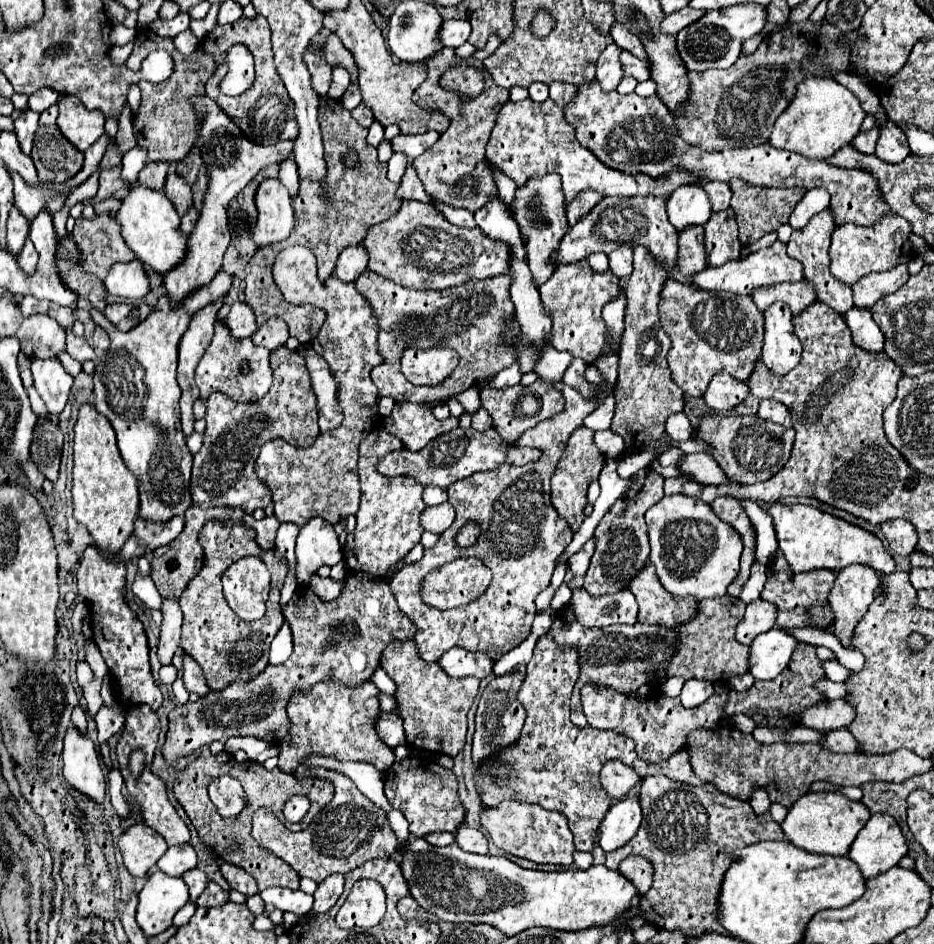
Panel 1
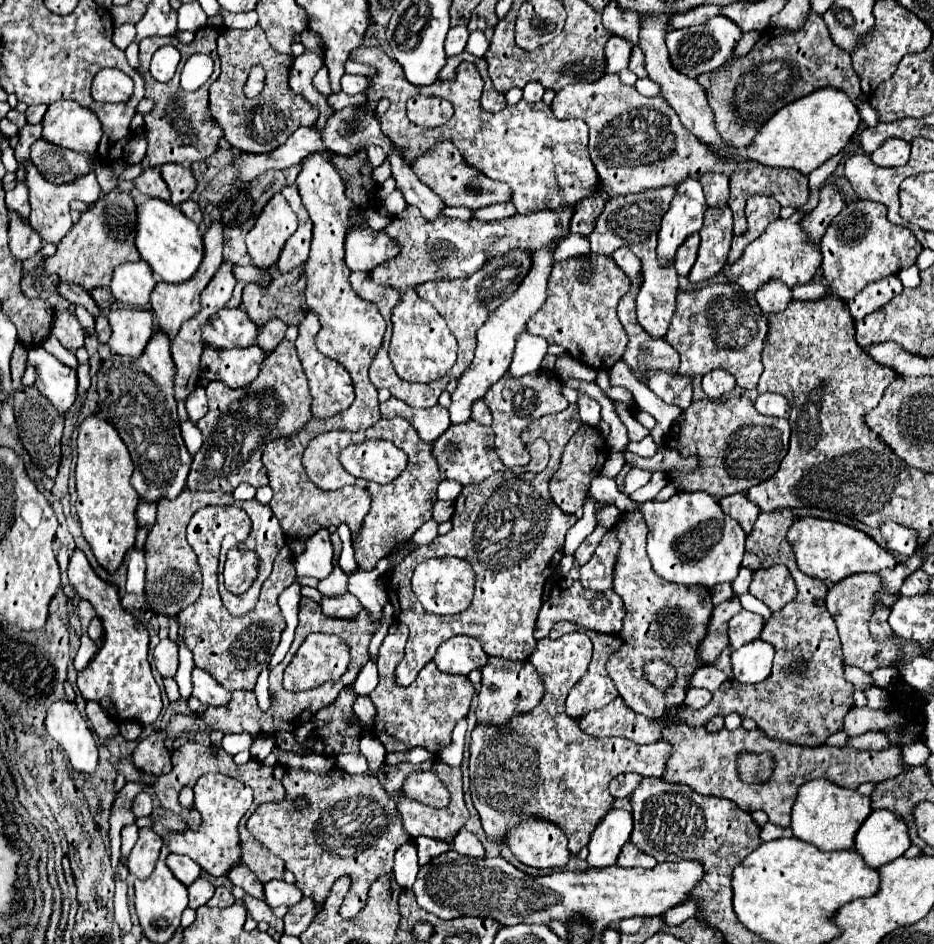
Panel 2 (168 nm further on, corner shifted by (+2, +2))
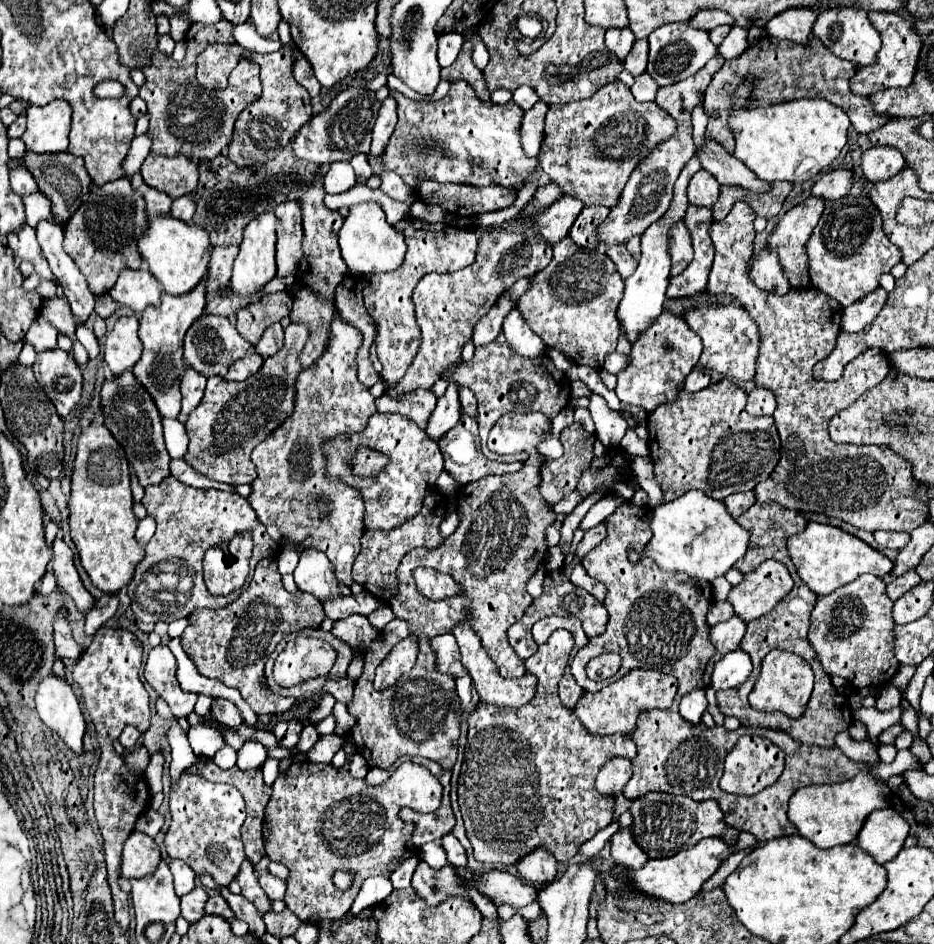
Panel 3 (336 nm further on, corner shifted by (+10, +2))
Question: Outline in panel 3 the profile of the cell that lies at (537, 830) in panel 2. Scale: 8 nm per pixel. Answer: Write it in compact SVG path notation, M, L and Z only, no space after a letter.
M537 848L517 864L517 870L531 884L549 884L557 876L557 860L545 848Z

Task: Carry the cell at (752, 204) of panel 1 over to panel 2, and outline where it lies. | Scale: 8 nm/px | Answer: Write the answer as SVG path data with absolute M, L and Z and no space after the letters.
M751 168L751 172L735 172L731 176L731 198L729 198L729 208L733 210L733 232L735 236L741 236L747 232L747 220L745 220L745 202L753 194L767 194L773 196L781 206L793 206L801 208L807 202L809 188L807 188L807 176L801 174L799 170L793 168Z

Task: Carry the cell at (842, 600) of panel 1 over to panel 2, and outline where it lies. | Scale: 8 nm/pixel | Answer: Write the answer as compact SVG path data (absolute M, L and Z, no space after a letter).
M851 574L851 576L843 578L841 582L833 584L827 594L827 608L829 608L831 616L835 618L839 638L843 644L843 660L845 660L845 664L859 666L867 674L875 668L891 666L891 662L897 658L897 652L899 652L899 646L893 640L875 642L869 634L867 622L873 614L873 600L875 600L877 590L879 590L877 574Z

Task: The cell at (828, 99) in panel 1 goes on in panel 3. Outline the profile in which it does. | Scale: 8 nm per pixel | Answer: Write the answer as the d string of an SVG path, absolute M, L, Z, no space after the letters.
M748 75L743 84L739 84L731 98L731 114L729 114L729 128L735 138L735 158L741 160L751 172L757 174L757 178L765 182L807 182L815 174L819 174L825 166L829 166L839 154L841 148L847 142L847 128L851 126L849 116L835 104L823 100L823 98L801 98L791 102L781 102L773 106L750 108L747 102L751 98L755 77Z

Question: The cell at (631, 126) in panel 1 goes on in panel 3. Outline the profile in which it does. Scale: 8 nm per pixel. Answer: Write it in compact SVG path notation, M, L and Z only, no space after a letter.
M615 80L599 88L591 98L563 106L549 106L545 144L541 146L539 162L565 194L585 200L583 204L613 208L627 176L635 170L637 158L643 158L647 148L655 148L659 140L667 140L675 132L675 120L667 116L655 102L637 102L631 90Z

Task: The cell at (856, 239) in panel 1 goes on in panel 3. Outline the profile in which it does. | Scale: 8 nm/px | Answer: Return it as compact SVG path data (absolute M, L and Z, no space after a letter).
M847 194L835 202L827 202L805 248L815 288L835 298L841 306L851 306L867 292L873 292L879 286L879 276L901 262L899 248L887 240L881 228L877 206L863 194Z

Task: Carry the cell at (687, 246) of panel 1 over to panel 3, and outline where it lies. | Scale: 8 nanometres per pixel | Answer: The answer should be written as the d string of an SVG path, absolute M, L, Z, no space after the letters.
M683 222L673 224L669 230L669 256L671 256L671 276L681 274L689 266L689 260L693 258L691 236Z

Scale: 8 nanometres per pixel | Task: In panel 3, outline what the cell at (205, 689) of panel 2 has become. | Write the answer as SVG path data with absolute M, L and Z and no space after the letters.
M213 698L211 714L223 726L241 726L241 724L245 724L245 720L241 716L241 710L233 702L223 700L223 698Z

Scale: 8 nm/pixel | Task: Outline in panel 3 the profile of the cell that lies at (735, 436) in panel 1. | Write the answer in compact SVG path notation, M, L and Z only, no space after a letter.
M723 378L723 380L717 382L717 384L709 384L709 386L707 386L705 390L701 390L701 392L689 394L689 392L681 390L679 396L677 396L673 402L661 404L657 410L653 410L653 412L647 416L647 428L649 428L649 452L651 452L649 456L651 456L653 464L655 464L655 478L657 478L657 482L661 484L665 502L671 502L671 500L683 496L687 490L701 490L701 492L705 492L707 496L715 498L715 500L725 500L725 498L727 498L729 494L733 494L733 492L753 490L759 482L763 482L763 480L767 480L767 478L771 476L773 468L775 468L777 462L779 462L779 448L781 448L777 428L775 428L775 422L773 422L771 416L751 416L751 414L747 414L747 412L745 412L745 398L747 398L747 394L745 394L737 384L733 384L731 380Z

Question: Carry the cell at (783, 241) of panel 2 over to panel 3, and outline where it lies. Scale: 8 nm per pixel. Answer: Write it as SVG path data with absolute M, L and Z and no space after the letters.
M811 196L807 198L805 202L797 204L795 208L791 208L779 222L779 226L775 228L775 232L769 236L767 244L771 248L775 248L779 252L779 258L781 258L781 264L783 264L783 270L787 274L787 278L791 280L791 286L793 288L801 288L801 286L807 286L809 282L809 274L807 274L807 252L805 252L805 244L815 228L815 224L819 222L821 214L823 214L823 200L817 198L817 196Z

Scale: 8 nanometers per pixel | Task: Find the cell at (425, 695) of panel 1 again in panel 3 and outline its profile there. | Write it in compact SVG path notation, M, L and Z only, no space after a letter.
M391 620L391 624L387 624L381 630L379 640L375 640L375 644L371 644L371 652L365 656L365 666L363 666L363 674L359 676L357 684L355 684L355 696L353 700L347 704L347 712L355 718L355 724L351 728L351 738L359 748L359 754L367 760L367 764L371 768L389 768L399 756L405 754L417 754L421 758L429 758L433 762L437 762L443 770L451 770L455 766L457 760L457 740L461 734L461 706L459 706L459 696L455 690L455 680L451 676L445 676L437 670L435 666L435 654L431 652L431 644L425 642L419 646L419 656L417 656L417 664L413 666L411 672L403 674L391 688L385 688L383 692L377 692L373 688L373 676L375 676L375 668L381 664L381 660L391 652L391 648L405 640L411 634L409 624L405 620Z

